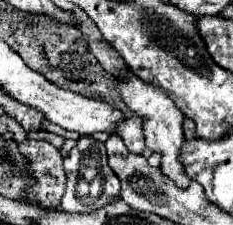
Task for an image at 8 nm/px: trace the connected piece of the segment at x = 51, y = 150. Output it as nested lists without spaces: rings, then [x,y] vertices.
[[[24,139],[18,147],[20,153],[30,159],[28,173],[36,181],[24,191],[24,199],[44,209],[56,209],[66,189],[66,171],[60,151],[42,139]]]

